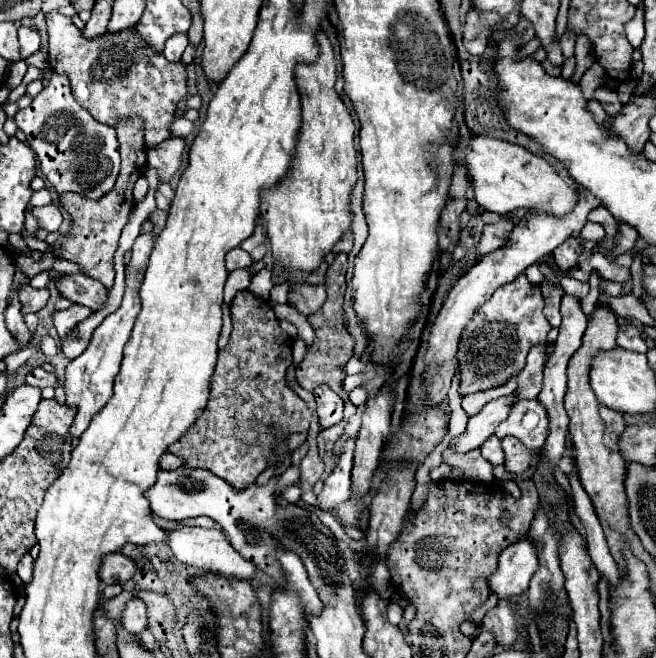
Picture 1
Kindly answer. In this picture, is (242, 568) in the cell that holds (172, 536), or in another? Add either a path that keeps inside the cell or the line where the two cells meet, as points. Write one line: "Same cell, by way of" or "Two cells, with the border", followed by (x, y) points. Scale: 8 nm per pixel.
Same cell, by way of (207, 554)

